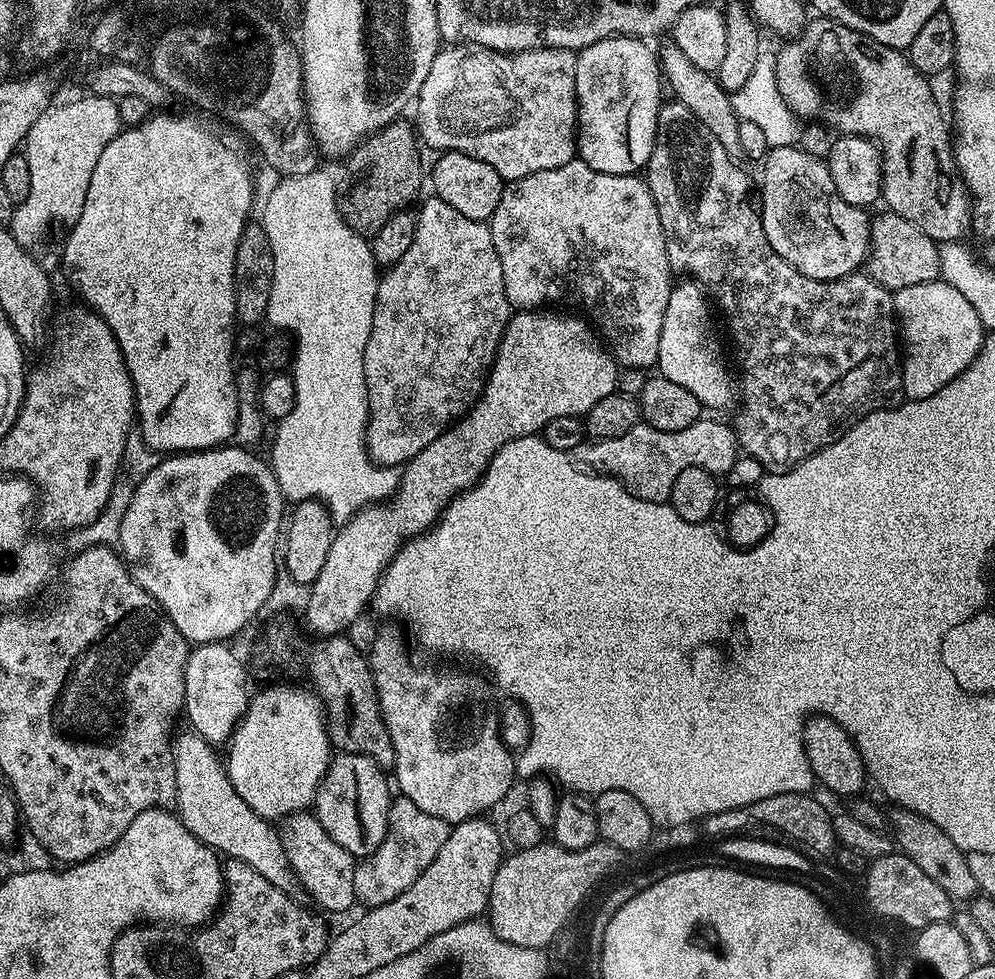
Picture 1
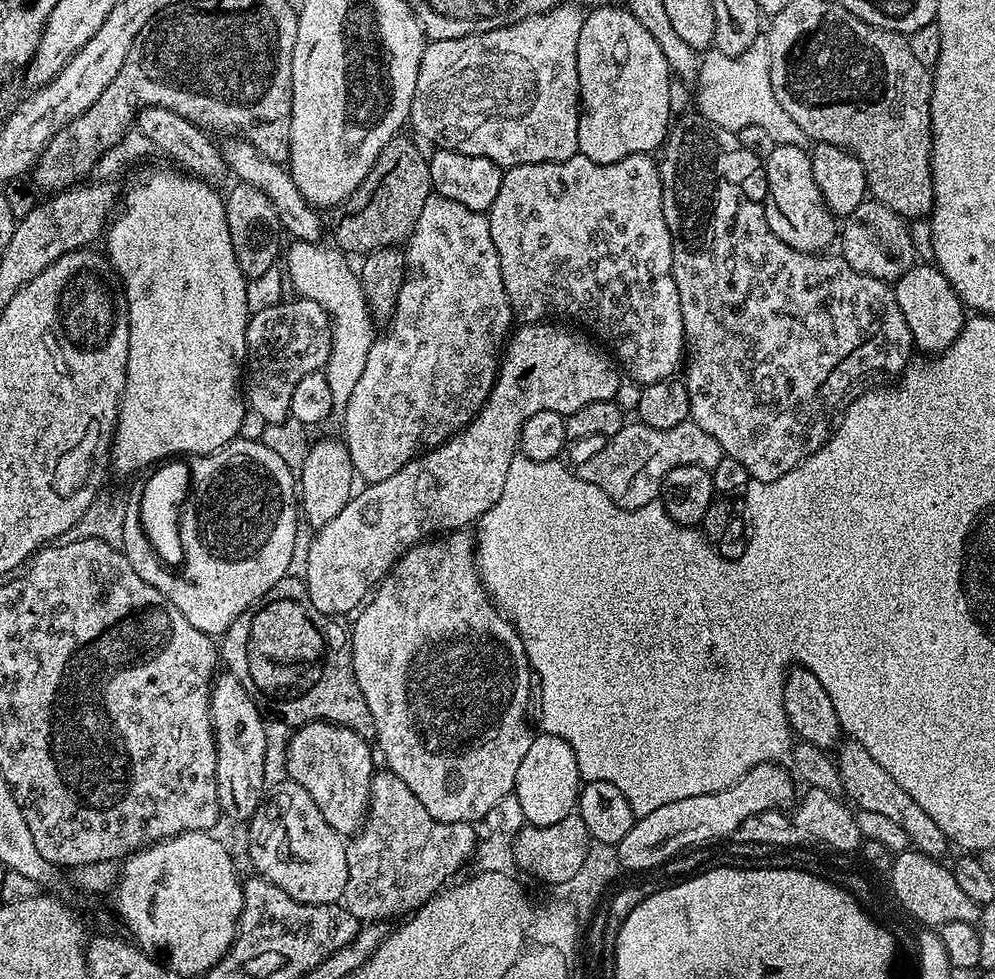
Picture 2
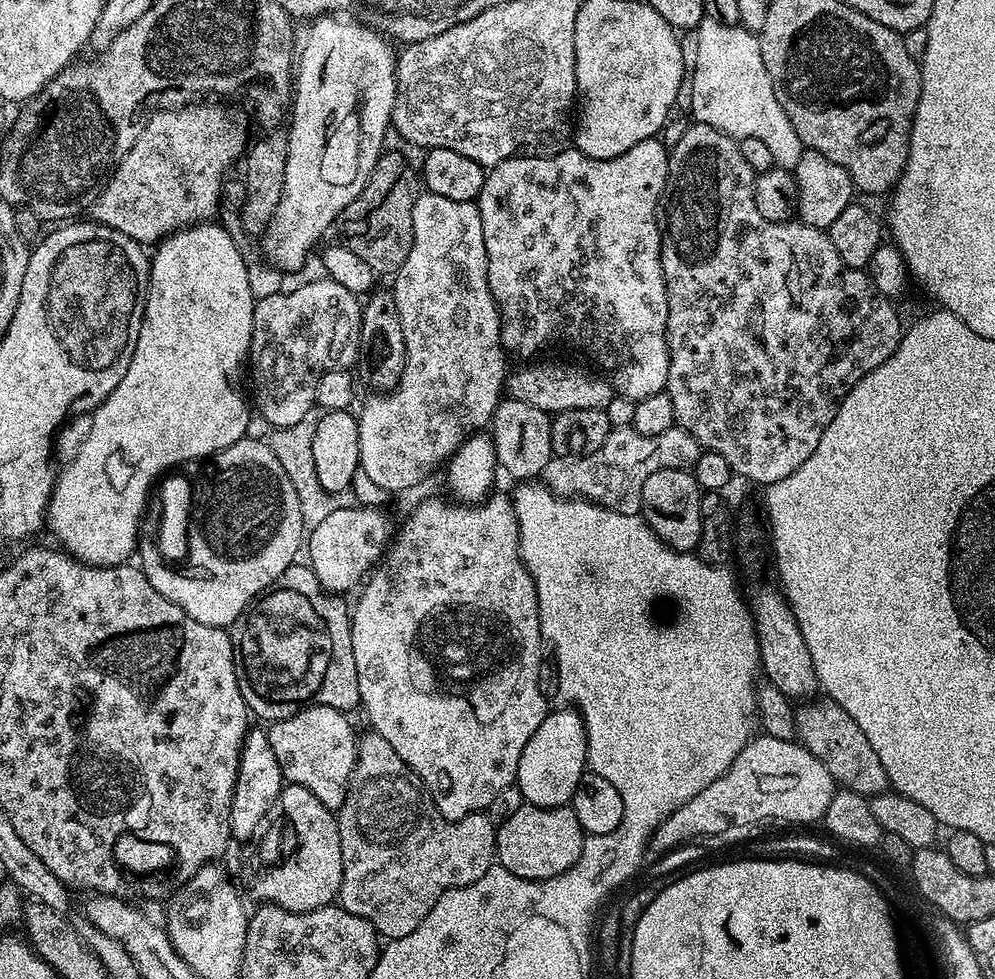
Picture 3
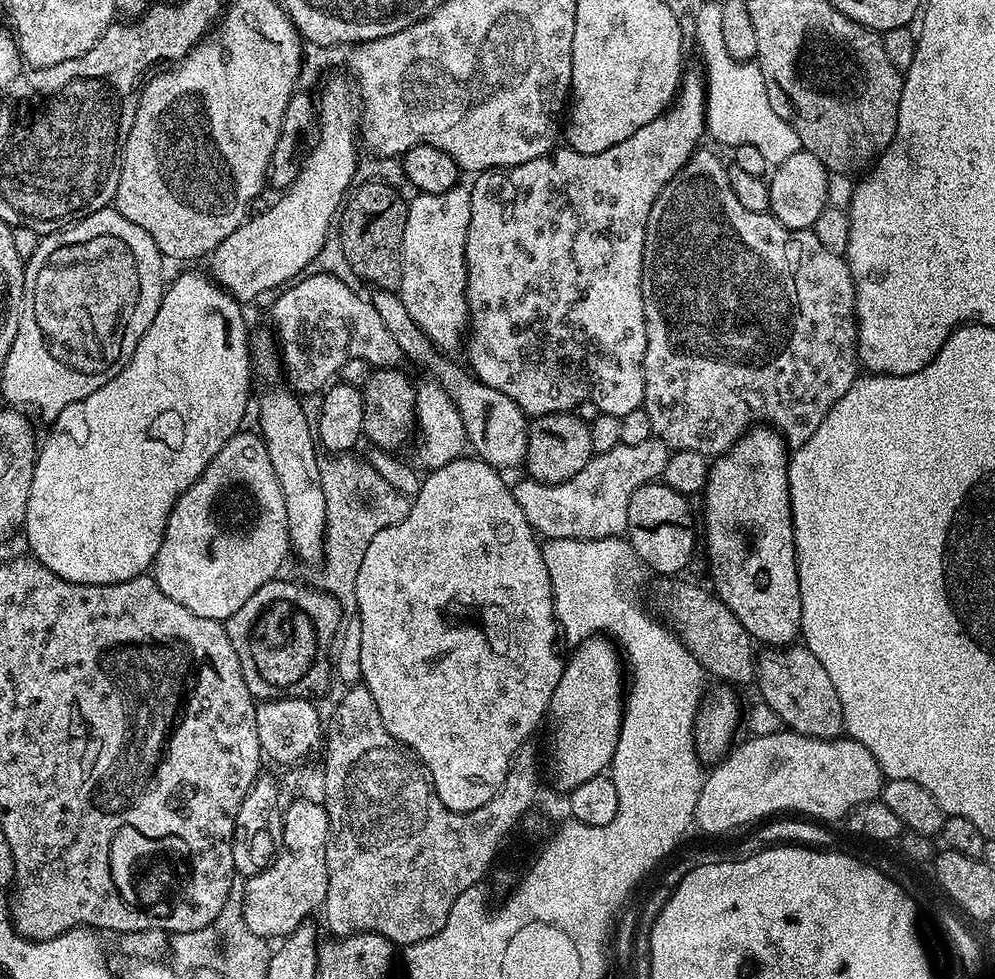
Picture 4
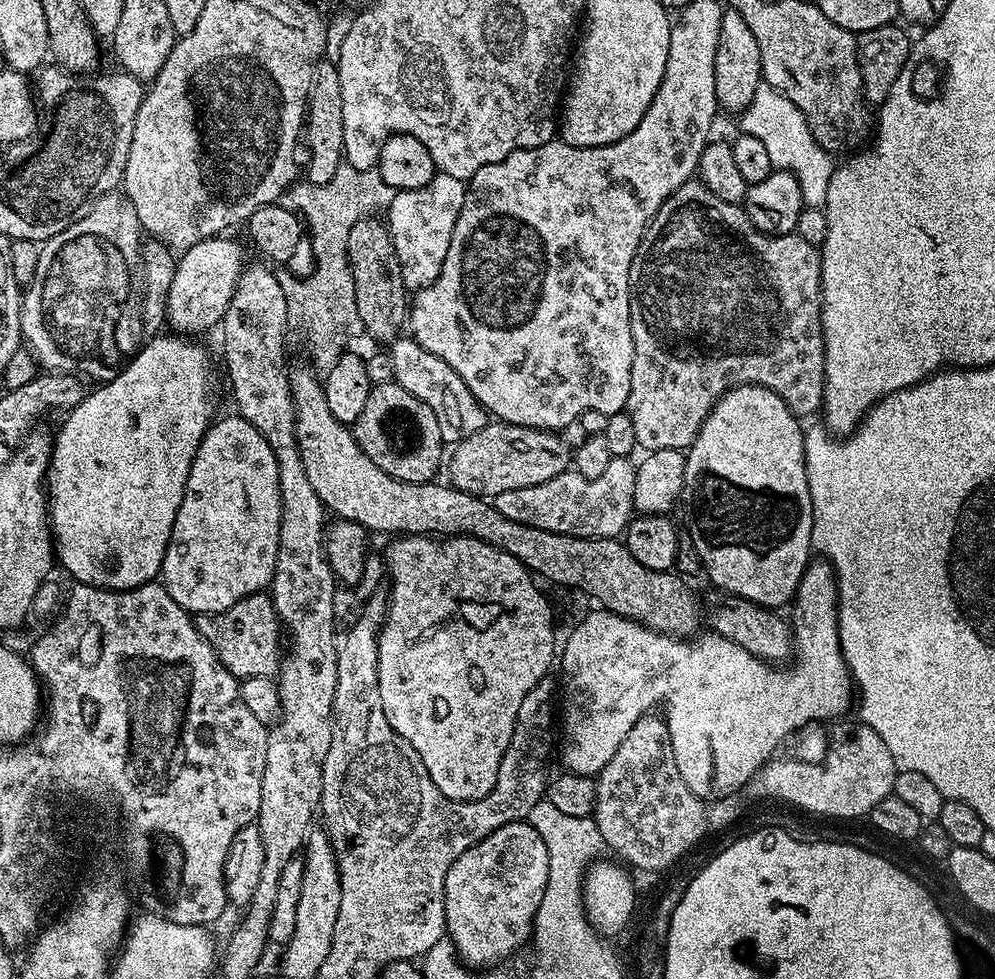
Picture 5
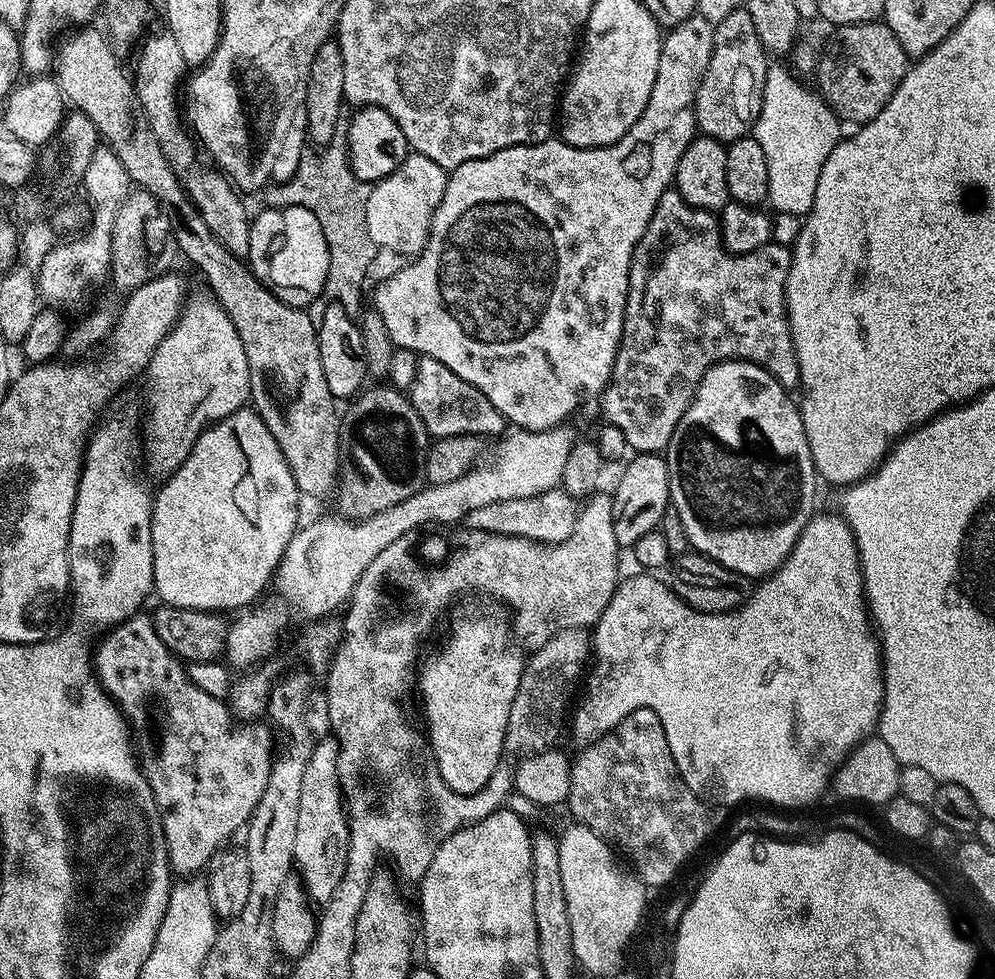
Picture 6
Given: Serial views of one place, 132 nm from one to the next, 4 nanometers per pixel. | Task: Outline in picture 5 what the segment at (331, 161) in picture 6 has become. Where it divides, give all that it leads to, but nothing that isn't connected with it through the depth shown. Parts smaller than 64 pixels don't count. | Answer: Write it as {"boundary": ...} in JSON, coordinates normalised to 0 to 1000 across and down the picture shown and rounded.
{"boundary":[[[343,170],[332,186],[311,186],[291,206],[308,230],[308,238],[314,248],[315,272],[314,278],[305,284],[293,280],[282,281],[281,291],[287,300],[290,324],[296,330],[298,327],[306,338],[310,360],[314,363],[314,380],[324,390],[351,354],[350,346],[366,339],[360,325],[360,308],[356,308],[356,280],[350,267],[352,235],[356,227],[381,218],[381,212],[382,216],[389,213],[398,197],[399,193],[384,186],[381,175]]]}

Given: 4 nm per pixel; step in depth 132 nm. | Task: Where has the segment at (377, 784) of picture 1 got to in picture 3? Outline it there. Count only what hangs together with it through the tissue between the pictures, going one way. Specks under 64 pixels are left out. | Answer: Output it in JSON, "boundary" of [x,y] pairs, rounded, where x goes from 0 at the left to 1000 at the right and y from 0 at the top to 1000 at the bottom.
{"boundary":[[[320,721],[305,723],[299,729],[295,729],[286,735],[276,736],[268,745],[271,754],[271,762],[275,765],[275,774],[279,774],[279,782],[283,787],[286,798],[290,801],[308,803],[324,823],[335,827],[341,827],[348,815],[350,796],[358,781],[358,762],[360,759],[360,748],[354,745],[351,732],[342,727],[339,723],[332,721]]]}

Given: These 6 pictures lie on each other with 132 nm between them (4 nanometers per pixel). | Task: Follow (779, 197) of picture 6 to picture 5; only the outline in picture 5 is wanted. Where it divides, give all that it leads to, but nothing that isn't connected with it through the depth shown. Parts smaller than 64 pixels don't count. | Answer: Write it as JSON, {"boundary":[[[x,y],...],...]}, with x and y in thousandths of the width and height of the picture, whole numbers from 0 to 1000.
{"boundary":[[[765,84],[754,108],[743,115],[742,123],[744,135],[754,137],[768,146],[770,154],[774,157],[777,173],[796,176],[804,183],[804,190],[808,193],[809,212],[827,213],[830,193],[834,191],[834,182],[842,168],[841,164],[836,164],[839,163],[837,156],[822,149],[818,137],[814,137],[814,129],[806,112],[802,112],[802,108],[794,104],[794,100],[782,96],[782,92]]]}

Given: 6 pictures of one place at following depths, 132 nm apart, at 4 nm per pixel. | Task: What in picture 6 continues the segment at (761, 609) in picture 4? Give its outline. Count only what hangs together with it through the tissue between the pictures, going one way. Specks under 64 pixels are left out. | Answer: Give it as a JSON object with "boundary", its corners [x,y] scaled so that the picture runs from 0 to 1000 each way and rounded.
{"boundary":[[[725,368],[706,386],[689,423],[681,431],[677,439],[677,447],[671,453],[669,469],[671,487],[673,488],[674,518],[681,521],[681,529],[685,529],[685,537],[689,537],[689,550],[692,557],[705,568],[713,568],[718,574],[730,578],[753,593],[760,594],[769,588],[775,588],[790,574],[790,570],[798,562],[806,541],[816,532],[820,519],[820,494],[822,487],[818,468],[814,464],[814,451],[810,447],[810,439],[806,435],[804,419],[799,408],[794,406],[793,397],[788,396],[766,374],[755,372],[752,368]]]}

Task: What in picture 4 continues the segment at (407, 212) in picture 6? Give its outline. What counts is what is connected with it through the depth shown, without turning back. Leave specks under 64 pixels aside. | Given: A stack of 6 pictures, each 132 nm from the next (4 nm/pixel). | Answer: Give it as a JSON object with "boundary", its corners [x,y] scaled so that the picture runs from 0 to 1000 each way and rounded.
{"boundary":[[[459,190],[448,194],[444,198],[432,198],[431,196],[423,196],[415,199],[410,204],[410,222],[408,223],[408,235],[406,236],[406,279],[404,280],[404,288],[400,295],[404,311],[408,313],[409,320],[412,321],[416,329],[419,330],[428,342],[435,348],[439,355],[447,361],[454,362],[458,354],[465,352],[468,347],[468,340],[472,335],[472,324],[470,321],[470,273],[468,272],[468,239],[472,235],[472,202],[473,195],[469,191]]]}

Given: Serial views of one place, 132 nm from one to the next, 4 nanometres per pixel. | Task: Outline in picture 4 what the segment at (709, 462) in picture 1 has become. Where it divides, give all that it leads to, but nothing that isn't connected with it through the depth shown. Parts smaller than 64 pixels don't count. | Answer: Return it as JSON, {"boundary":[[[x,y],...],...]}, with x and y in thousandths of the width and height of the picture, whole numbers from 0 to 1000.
{"boundary":[[[661,448],[644,451],[642,456],[622,454],[617,460],[609,460],[596,465],[593,472],[577,488],[564,494],[547,494],[544,490],[526,488],[514,495],[521,517],[525,517],[525,525],[529,525],[529,533],[533,533],[536,543],[551,552],[604,552],[610,547],[626,549],[631,542],[631,522],[633,521],[633,505],[641,501],[641,496],[662,491],[671,475],[673,459]]]}

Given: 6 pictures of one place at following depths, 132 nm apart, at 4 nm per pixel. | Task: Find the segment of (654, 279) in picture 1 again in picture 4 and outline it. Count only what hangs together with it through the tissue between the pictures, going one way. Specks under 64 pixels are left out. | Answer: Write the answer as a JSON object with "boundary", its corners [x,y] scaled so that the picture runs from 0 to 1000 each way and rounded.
{"boundary":[[[692,68],[683,79],[683,89],[679,91],[679,101],[657,125],[649,125],[645,133],[633,137],[629,145],[605,153],[605,157],[581,157],[570,149],[560,150],[545,161],[525,165],[516,172],[495,172],[477,181],[478,189],[472,195],[472,235],[468,239],[468,272],[470,273],[470,321],[472,342],[468,347],[470,370],[474,384],[488,394],[503,398],[517,411],[532,427],[548,425],[554,421],[573,421],[584,413],[601,415],[604,423],[625,426],[633,419],[641,419],[647,412],[649,386],[647,367],[649,366],[649,321],[645,304],[645,280],[647,279],[647,248],[649,247],[649,227],[661,198],[689,170],[689,165],[705,150],[710,139],[712,121],[712,87],[703,68]]]}

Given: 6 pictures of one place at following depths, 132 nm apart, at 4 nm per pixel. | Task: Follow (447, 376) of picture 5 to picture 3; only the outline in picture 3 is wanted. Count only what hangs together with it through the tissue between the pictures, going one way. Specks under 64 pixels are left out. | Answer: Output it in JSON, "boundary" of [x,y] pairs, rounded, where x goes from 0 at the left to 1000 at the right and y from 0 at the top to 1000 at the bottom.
{"boundary":[[[331,284],[302,290],[286,302],[277,298],[274,302],[260,303],[257,306],[253,322],[253,344],[249,354],[251,384],[253,380],[251,400],[255,406],[256,420],[258,417],[265,424],[267,432],[290,439],[302,431],[308,422],[315,420],[316,398],[324,382],[337,376],[350,376],[359,371],[362,362],[363,314],[363,307],[358,300]]]}

